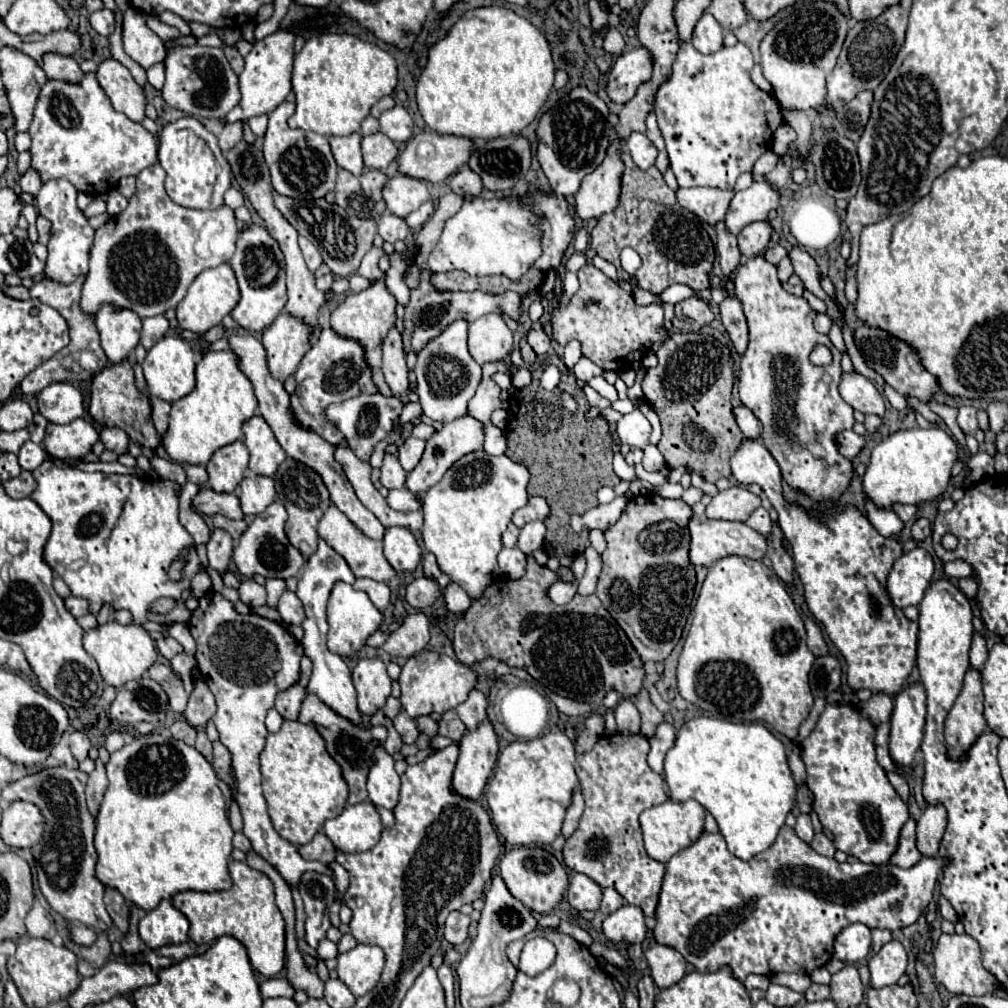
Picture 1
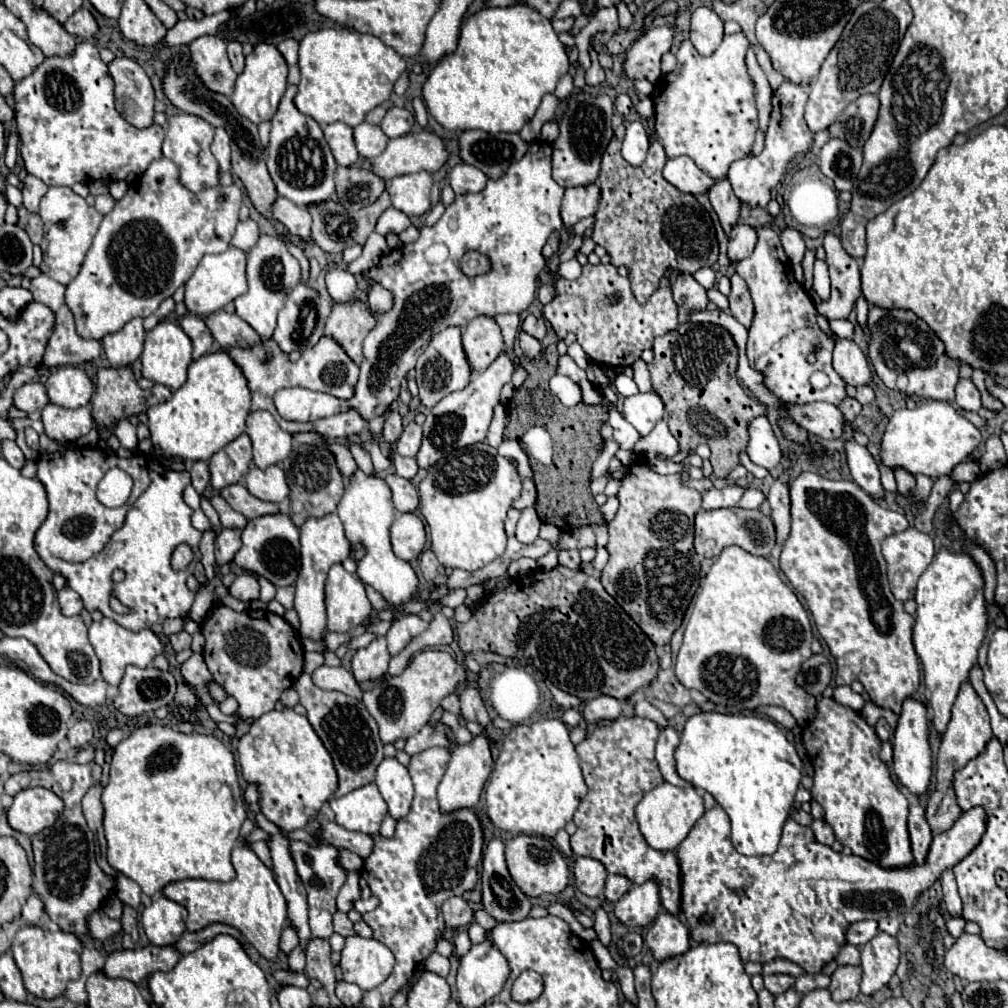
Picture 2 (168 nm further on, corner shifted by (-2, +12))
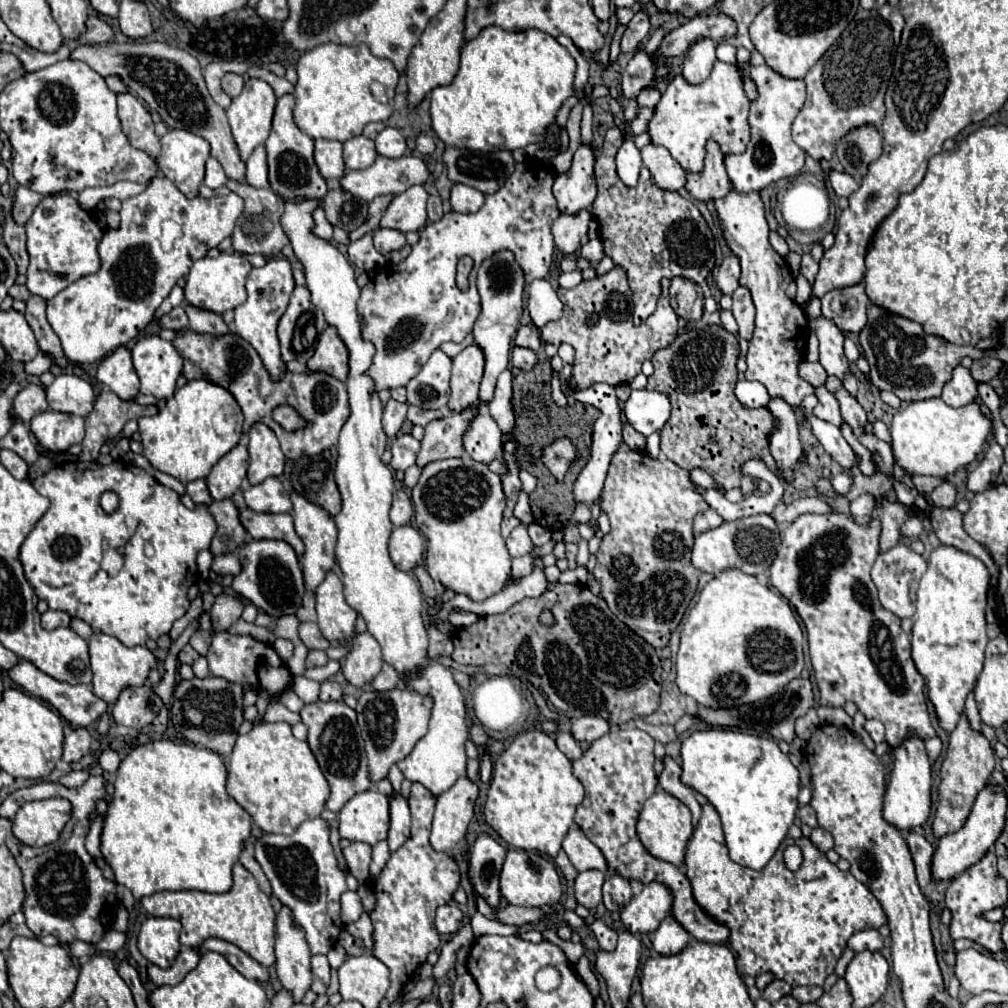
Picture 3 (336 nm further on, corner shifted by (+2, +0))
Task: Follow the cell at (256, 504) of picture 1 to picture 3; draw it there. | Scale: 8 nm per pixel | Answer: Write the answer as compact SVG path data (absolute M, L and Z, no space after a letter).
M267 478L243 492L245 504L255 512L289 512L293 508L281 480Z

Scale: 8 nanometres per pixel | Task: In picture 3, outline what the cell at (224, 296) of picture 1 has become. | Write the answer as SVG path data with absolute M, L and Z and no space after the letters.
M221 252L217 258L201 258L191 266L191 272L187 274L185 302L195 308L203 308L203 310L209 310L215 314L233 310L235 306L239 306L247 300L245 278L247 278L249 270L251 270L251 264L239 254Z

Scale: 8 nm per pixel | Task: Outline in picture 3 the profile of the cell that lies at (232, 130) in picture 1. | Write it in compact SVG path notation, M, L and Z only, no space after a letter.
M209 156L207 160L207 170L205 170L205 184L209 188L219 188L223 184L227 184L227 176L223 172L223 166L219 164L219 160L215 160L213 156Z

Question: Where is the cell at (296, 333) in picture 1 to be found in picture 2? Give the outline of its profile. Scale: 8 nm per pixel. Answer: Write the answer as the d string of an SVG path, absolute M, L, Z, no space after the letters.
M299 282L295 286L295 290L289 294L287 304L283 306L283 310L279 312L279 324L275 330L273 340L279 344L279 348L283 348L283 352L293 352L293 350L307 350L311 346L315 346L319 342L319 338L323 336L323 328L325 328L325 320L331 314L331 300L323 294L319 294L315 288L311 288L305 282Z

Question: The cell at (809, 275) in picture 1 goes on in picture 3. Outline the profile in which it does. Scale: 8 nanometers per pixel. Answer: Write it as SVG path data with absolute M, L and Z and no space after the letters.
M771 232L771 234L769 234L769 242L771 242L771 246L775 248L775 252L779 252L783 258L787 258L789 246L787 246L787 242L785 242L777 232Z

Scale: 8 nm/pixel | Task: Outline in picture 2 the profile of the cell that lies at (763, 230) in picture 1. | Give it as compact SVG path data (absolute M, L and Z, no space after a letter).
M735 226L729 232L729 244L727 244L727 256L731 262L741 262L743 258L751 256L755 248L755 230L749 226Z

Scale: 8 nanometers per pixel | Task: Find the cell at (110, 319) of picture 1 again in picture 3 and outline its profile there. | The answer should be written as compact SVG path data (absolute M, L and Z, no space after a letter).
M119 346L99 362L97 378L123 400L133 400L139 392L139 376L131 364L131 350L127 346Z

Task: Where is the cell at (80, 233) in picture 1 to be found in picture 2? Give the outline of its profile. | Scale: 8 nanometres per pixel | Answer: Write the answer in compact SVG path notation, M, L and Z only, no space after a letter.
M55 186L49 188L49 192L43 196L39 216L43 220L43 240L41 240L43 262L39 270L59 284L69 284L79 274L83 258L91 246L91 240L103 216L93 206L89 206L85 198L77 196L71 188L55 188Z

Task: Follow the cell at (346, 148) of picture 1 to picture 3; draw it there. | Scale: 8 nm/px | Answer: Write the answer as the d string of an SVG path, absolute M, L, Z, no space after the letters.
M315 140L315 162L323 178L343 178L345 162L343 162L343 144L337 140Z

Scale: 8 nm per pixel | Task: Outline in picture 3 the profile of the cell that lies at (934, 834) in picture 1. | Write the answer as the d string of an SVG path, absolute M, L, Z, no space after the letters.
M963 714L957 728L949 736L949 746L947 746L947 752L945 752L945 758L943 758L943 764L941 764L939 800L937 800L935 818L933 818L935 838L953 834L965 824L977 794L985 788L987 778L993 770L995 770L995 752L991 748L989 740L981 732L975 732L971 728L967 716Z

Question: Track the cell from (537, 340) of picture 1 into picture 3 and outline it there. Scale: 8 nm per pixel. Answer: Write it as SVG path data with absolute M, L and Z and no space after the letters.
M521 326L521 328L517 330L515 344L517 344L517 346L523 346L523 348L531 348L531 350L537 352L537 350L541 348L539 330L537 330L537 328L531 328L531 326Z

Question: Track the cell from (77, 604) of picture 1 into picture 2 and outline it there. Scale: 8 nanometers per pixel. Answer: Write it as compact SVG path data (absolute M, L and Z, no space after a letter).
M63 588L61 592L57 592L57 602L61 606L63 616L75 616L83 610L83 602L79 600L79 594L71 592L71 588Z

